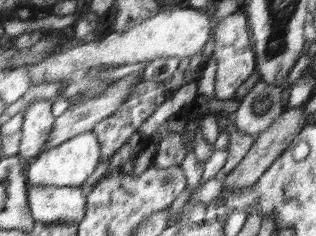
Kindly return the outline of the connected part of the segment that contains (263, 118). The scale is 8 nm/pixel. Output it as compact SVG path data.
M259 80L233 113L237 133L259 135L283 115L285 109L281 86Z

